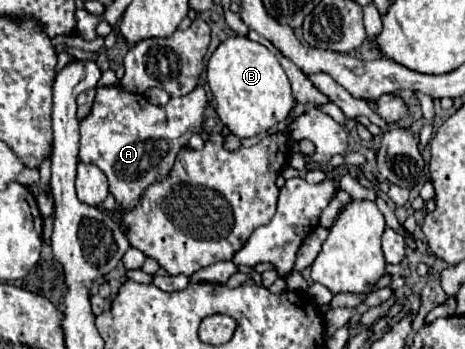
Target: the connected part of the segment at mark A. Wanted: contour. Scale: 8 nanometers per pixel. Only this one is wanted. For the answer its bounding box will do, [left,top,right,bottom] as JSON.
[79,84,207,208]

